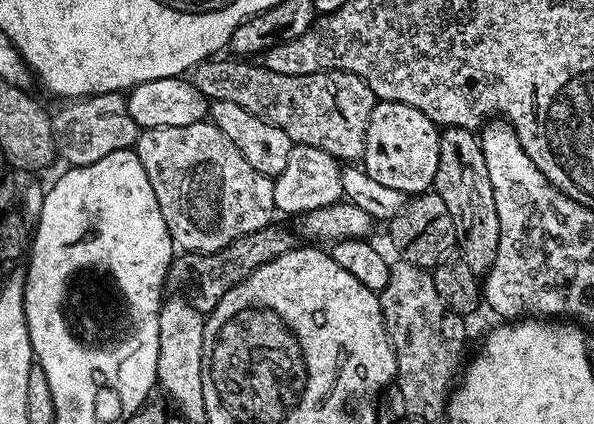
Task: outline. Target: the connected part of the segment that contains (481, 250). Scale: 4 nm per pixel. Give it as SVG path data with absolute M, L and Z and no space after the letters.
M444 128L441 131L434 190L440 195L442 202L446 202L446 210L450 210L458 259L466 262L466 266L470 266L470 270L478 278L483 277L494 262L494 254L497 253L500 241L500 227L498 210L494 206L494 186L490 186L486 158L482 154L482 146L475 131L467 128Z

